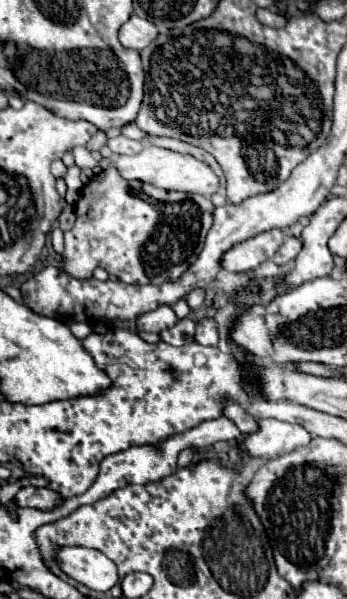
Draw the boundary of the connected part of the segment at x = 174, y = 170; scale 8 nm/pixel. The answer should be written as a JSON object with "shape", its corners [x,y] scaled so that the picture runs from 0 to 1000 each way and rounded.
{"shape":[[[424,242],[395,259],[343,259],[326,275],[337,279],[337,285],[349,289],[354,299],[401,299],[412,306],[429,306],[429,309],[447,309],[464,316],[487,316],[487,319],[533,319],[533,322],[573,322],[573,326],[608,329],[614,322],[625,322],[637,316],[631,299],[602,275],[568,269],[550,259],[504,255],[487,249],[447,245],[447,242]]]}

